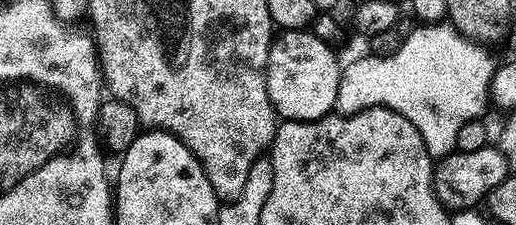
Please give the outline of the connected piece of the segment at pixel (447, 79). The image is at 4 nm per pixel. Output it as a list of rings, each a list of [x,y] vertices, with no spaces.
[[[417,25],[403,41],[403,45],[394,55],[370,54],[369,59],[357,59],[354,63],[345,63],[339,93],[337,94],[336,114],[354,115],[365,107],[390,107],[395,113],[407,117],[415,129],[430,145],[436,143],[456,144],[459,129],[472,119],[484,116],[485,106],[491,103],[491,84],[495,62],[480,43],[473,43],[459,34],[452,25]]]

